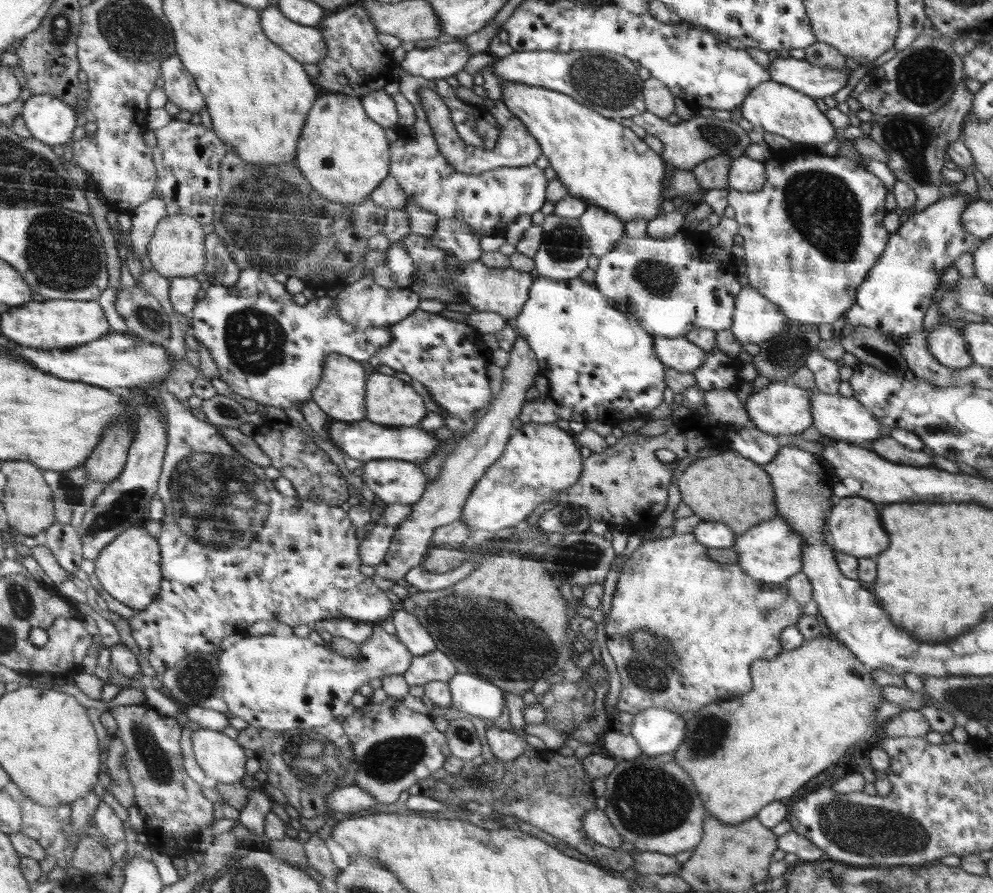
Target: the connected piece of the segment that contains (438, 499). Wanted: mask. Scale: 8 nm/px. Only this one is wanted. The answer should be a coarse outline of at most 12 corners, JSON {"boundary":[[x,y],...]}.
{"boundary":[[517,336],[502,387],[442,461],[375,574],[418,566],[505,452],[541,370]]}

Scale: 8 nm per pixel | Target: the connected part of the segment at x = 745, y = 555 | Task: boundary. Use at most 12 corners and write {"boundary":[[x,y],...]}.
{"boundary":[[782,515],[732,544],[750,577],[783,583],[802,570],[804,537]]}

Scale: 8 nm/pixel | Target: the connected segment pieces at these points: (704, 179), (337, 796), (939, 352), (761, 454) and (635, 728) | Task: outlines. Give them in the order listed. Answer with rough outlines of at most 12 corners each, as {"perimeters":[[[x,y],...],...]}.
{"perimeters":[[[725,155],[693,170],[704,190],[729,189],[732,160]],[[350,785],[326,796],[328,810],[356,812],[378,804],[378,799]],[[942,324],[926,336],[950,368],[975,364],[962,330]],[[754,426],[730,434],[730,450],[765,466],[780,452],[777,437]],[[654,707],[634,715],[631,735],[648,756],[682,744],[681,713]]]}

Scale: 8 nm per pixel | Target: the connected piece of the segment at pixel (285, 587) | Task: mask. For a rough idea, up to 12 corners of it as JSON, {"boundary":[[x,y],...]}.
{"boundary":[[166,381],[162,677],[258,621],[388,620],[339,506]]}

